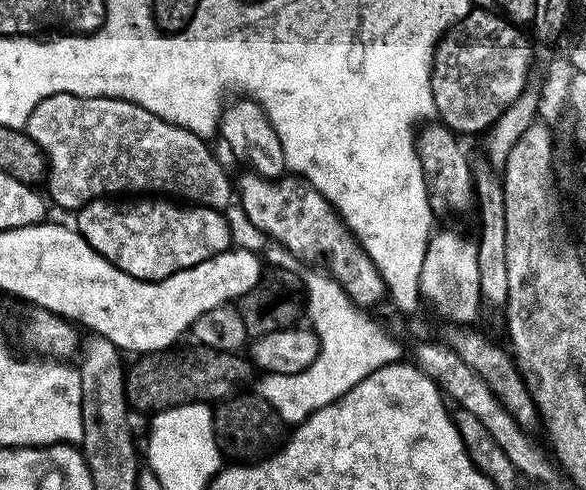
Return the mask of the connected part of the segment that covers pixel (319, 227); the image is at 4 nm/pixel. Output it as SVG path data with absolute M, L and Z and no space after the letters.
M251 170L244 172L243 176L239 180L237 177L236 180L237 203L241 204L252 224L258 227L267 238L273 242L275 240L280 247L287 248L298 260L330 260L329 275L337 280L339 286L350 295L351 300L358 306L374 304L381 296L387 295L382 275L379 274L376 265L362 249L358 237L346 227L338 211L308 181L293 174L285 174L274 180L266 180Z

